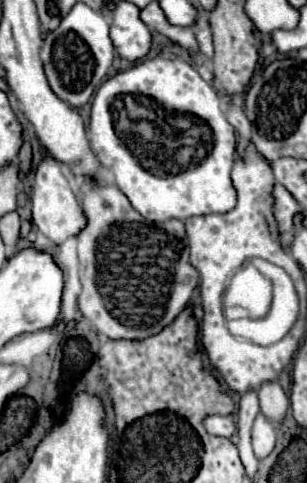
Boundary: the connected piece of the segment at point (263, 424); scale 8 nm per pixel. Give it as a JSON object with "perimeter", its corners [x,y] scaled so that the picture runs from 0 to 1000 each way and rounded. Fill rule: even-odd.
{"perimeter":[[[840,855],[834,872],[827,872],[827,888],[821,888],[821,925],[840,950],[860,950],[899,917],[899,884],[879,876],[879,867],[866,867],[866,859]]]}

